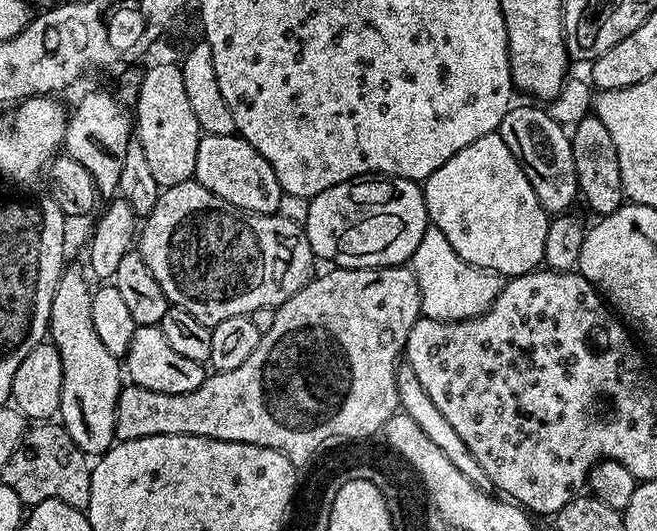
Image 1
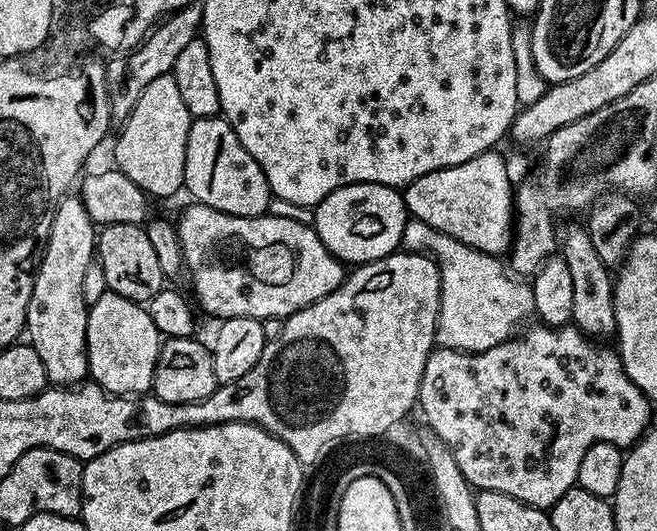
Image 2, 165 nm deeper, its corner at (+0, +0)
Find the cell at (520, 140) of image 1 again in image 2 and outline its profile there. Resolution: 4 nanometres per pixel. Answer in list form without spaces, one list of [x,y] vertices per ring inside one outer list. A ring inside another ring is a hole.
[[[587,227],[563,229],[562,255],[570,270],[572,289],[574,289],[574,306],[571,323],[579,328],[585,336],[611,337],[616,331],[616,315],[614,314],[613,273],[598,258],[598,250],[594,250],[594,242],[590,242]]]

